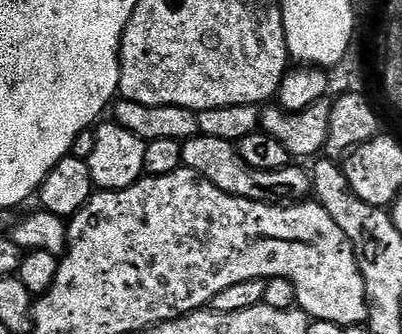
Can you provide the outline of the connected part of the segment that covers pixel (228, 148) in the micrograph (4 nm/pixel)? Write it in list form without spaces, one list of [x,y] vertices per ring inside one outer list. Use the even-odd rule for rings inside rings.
[[[198,134],[181,143],[181,164],[184,169],[194,170],[201,178],[206,178],[215,188],[236,198],[246,198],[252,202],[270,204],[296,204],[306,201],[313,189],[313,180],[308,169],[300,170],[300,165],[290,164],[281,170],[256,170],[243,160],[240,149],[219,136]]]

